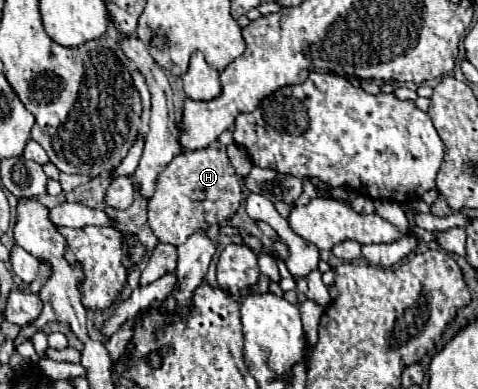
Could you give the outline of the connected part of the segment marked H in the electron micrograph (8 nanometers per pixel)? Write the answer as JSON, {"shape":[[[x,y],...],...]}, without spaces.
{"shape":[[[211,145],[207,149],[185,151],[177,155],[163,175],[159,175],[159,183],[151,203],[147,203],[149,227],[161,243],[181,245],[191,235],[191,231],[207,229],[217,221],[215,211],[225,211],[225,219],[231,217],[241,203],[241,185],[235,169],[231,167],[225,147]]]}

